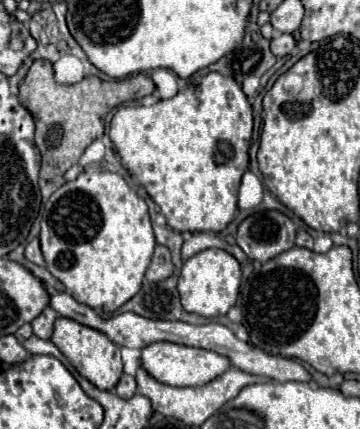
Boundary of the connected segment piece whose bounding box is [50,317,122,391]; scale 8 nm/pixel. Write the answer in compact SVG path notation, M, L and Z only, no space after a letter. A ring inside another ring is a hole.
M58 317L54 321L54 331L50 341L64 353L64 357L74 365L74 369L86 377L90 383L94 383L98 389L114 389L120 375L122 375L122 361L120 361L120 347L102 333L96 333L96 329L88 329L86 325L80 325L72 319Z

